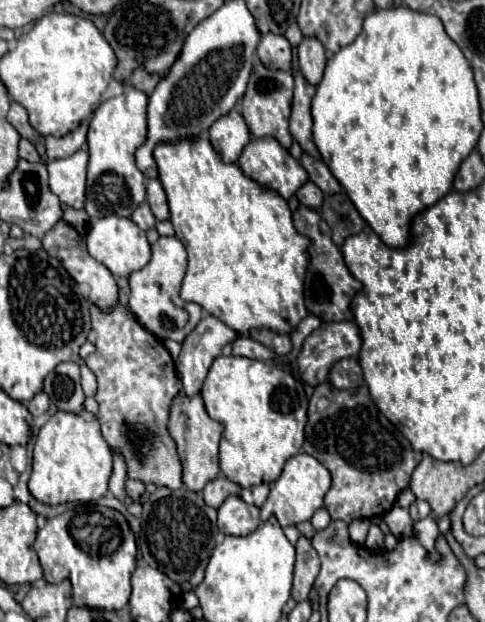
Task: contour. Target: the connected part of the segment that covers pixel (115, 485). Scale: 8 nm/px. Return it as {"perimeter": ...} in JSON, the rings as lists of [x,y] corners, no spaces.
{"perimeter":[[[112,450],[112,454],[114,454],[114,472],[112,472],[112,478],[110,478],[110,492],[118,500],[122,500],[126,496],[126,492],[124,492],[124,482],[128,478],[126,476],[126,464],[124,464],[124,458],[122,458],[120,452]]]}

